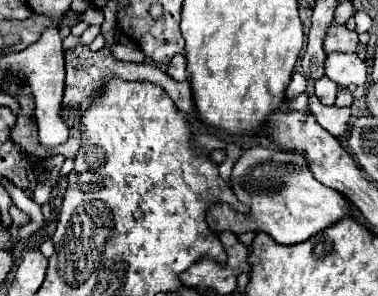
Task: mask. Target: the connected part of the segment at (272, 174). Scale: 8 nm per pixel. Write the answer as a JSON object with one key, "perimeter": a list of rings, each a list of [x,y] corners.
{"perimeter":[[[260,145],[248,147],[232,169],[232,189],[238,199],[248,205],[248,213],[234,213],[232,209],[224,209],[216,205],[208,211],[206,219],[214,233],[230,231],[234,235],[246,231],[264,231],[280,245],[296,245],[318,231],[338,223],[344,217],[352,217],[354,207],[352,203],[340,193],[330,187],[318,183],[306,163],[306,153],[286,151],[286,149],[266,149]]]}

